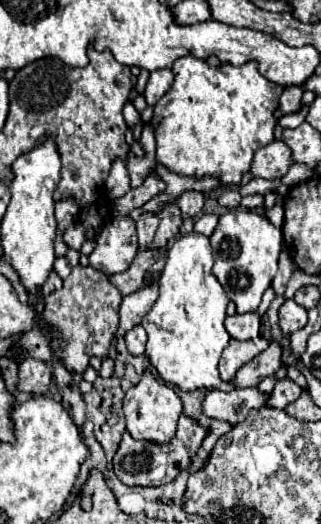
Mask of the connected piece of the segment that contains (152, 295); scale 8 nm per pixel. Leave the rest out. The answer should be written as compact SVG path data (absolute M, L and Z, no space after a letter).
M165 254L159 258L159 262L153 266L153 272L155 272L155 282L151 286L145 286L141 288L139 292L131 294L131 296L125 296L123 302L121 302L121 322L119 322L119 336L123 336L125 332L129 332L133 326L137 326L141 322L141 318L151 310L153 302L157 300L159 296L159 276L161 276L161 270L163 270L163 262L165 262Z

